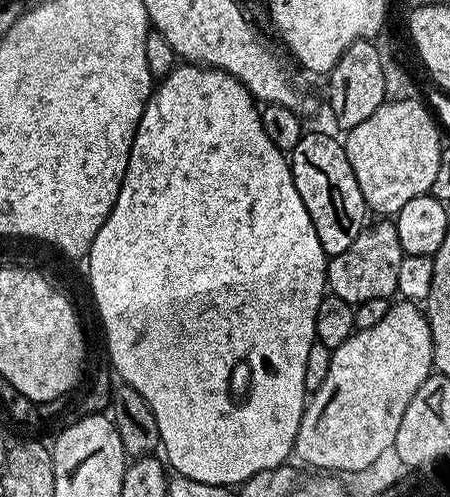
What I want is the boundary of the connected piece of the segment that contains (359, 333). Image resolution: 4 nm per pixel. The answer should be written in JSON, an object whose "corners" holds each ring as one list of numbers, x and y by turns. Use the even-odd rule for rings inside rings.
{"corners":[[398,300,385,318,373,328,356,330,341,346,332,350,328,374,318,391,304,406,301,423,295,436,294,456,317,471,342,473,363,471,375,464,395,445,401,418,421,383,430,377,434,361,432,329,426,312,416,303]]}

